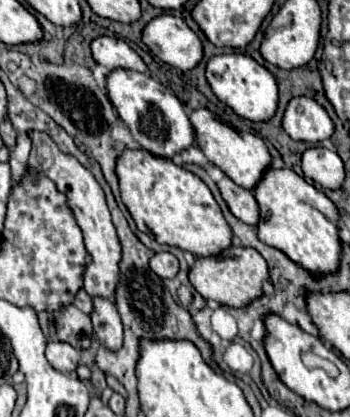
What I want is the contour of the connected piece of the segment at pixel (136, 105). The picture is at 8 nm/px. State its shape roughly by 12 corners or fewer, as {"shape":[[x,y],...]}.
{"shape":[[140,71],[106,87],[146,151],[170,159],[194,143],[182,103]]}

